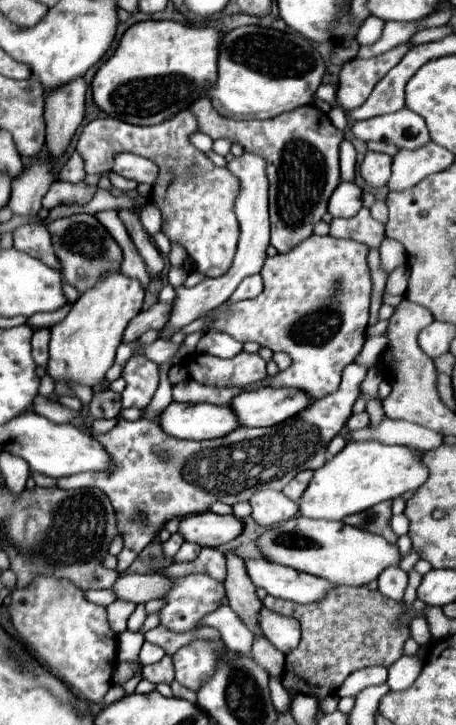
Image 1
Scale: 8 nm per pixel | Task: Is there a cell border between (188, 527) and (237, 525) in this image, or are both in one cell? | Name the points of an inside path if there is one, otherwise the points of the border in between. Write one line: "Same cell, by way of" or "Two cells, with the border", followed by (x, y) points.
Same cell, by way of (190, 526)

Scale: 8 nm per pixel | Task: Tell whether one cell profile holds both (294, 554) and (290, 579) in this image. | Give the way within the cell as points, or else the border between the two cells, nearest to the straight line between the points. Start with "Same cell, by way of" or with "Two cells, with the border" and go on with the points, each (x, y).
Two cells, with the border (264, 557), (277, 564), (299, 570), (299, 572), (306, 572), (307, 574), (324, 578), (336, 585)

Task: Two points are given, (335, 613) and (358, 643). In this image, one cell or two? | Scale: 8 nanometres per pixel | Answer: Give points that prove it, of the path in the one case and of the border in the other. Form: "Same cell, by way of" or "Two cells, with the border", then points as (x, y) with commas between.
Same cell, by way of (353, 625)

